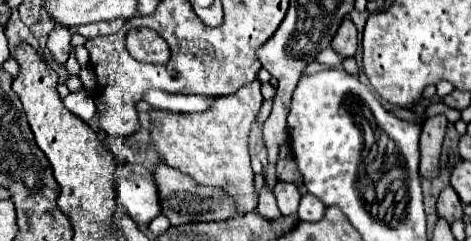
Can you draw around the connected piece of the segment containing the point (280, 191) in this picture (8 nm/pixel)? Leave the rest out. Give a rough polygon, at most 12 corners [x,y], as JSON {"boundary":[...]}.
{"boundary":[[293,182],[275,184],[281,214],[297,212],[301,194]]}

